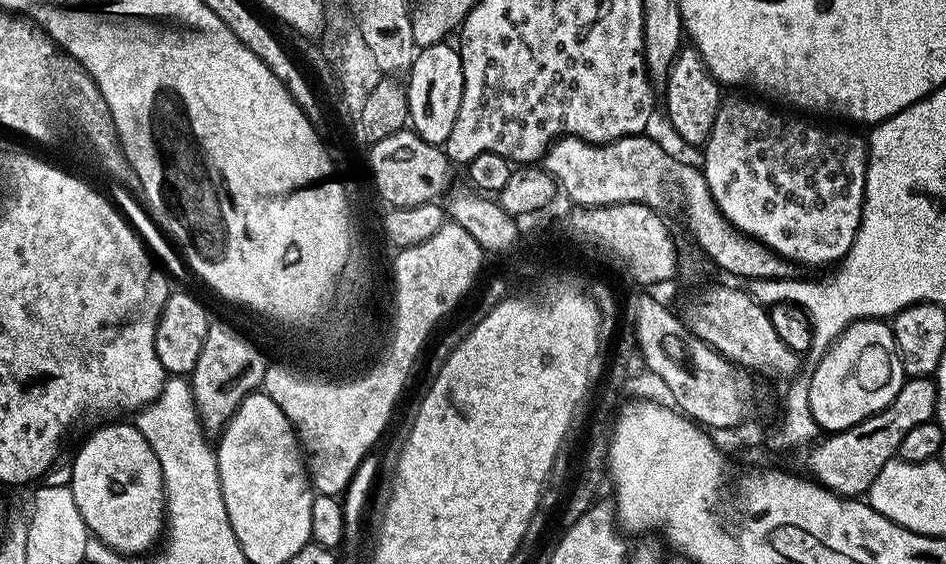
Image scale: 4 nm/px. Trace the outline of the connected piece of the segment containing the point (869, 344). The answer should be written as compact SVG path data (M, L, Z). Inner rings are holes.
M883 319L856 320L821 355L810 384L810 411L823 431L841 432L885 409L904 383L904 363L893 327Z

